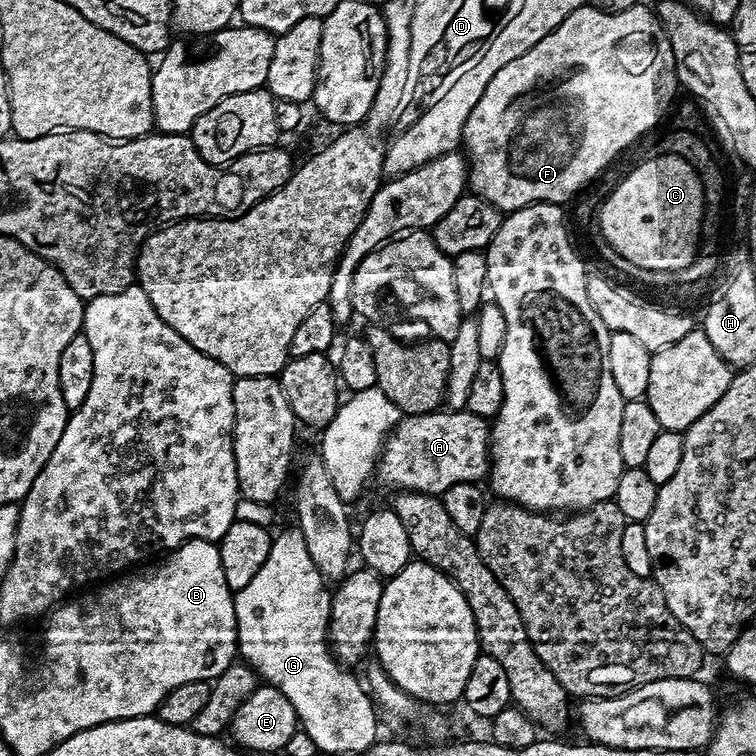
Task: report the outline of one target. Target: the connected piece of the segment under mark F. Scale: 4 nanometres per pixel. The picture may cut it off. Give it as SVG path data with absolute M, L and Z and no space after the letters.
M638 2L630 10L621 12L603 12L591 6L576 8L530 50L514 58L514 62L506 62L506 66L502 66L502 70L498 70L498 74L490 78L486 90L482 90L482 98L478 98L478 106L470 110L470 118L466 118L464 127L462 148L468 162L467 187L504 214L517 212L519 208L531 204L563 205L564 200L570 199L583 184L590 183L623 148L630 147L639 136L646 135L659 122L660 115L667 110L675 92L678 92L678 81L670 38L664 33L664 27L656 19L655 11L651 7L643 8L643 3Z

